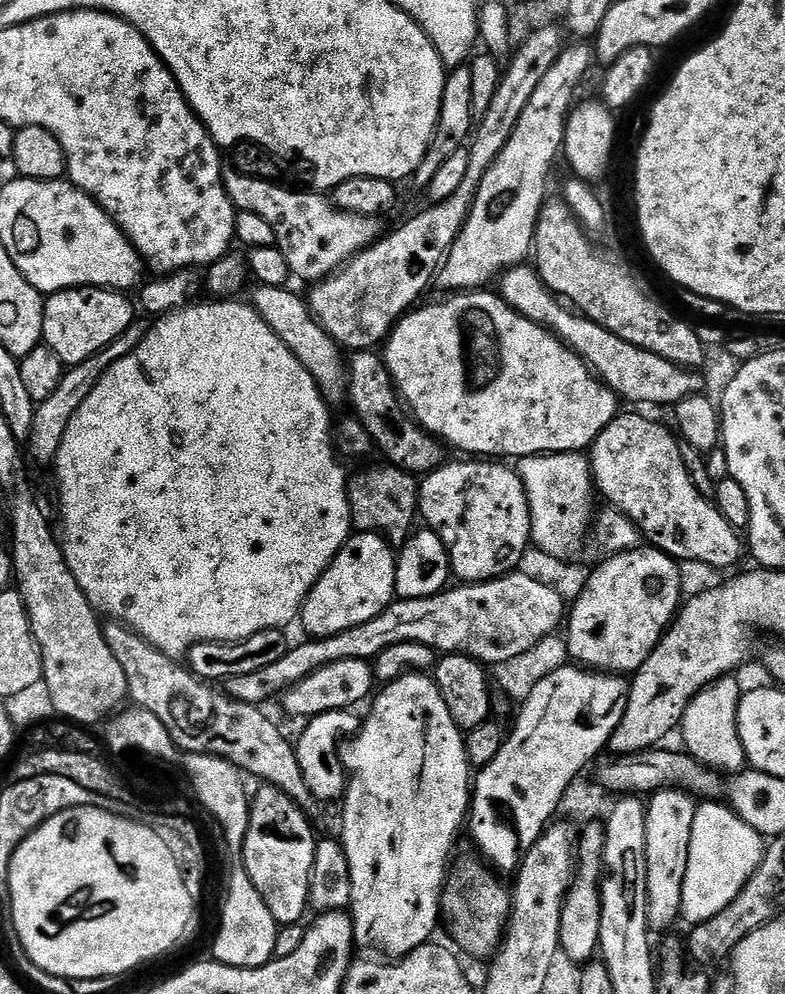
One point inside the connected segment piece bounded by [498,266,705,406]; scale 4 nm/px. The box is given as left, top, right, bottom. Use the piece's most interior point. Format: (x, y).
(636, 375)

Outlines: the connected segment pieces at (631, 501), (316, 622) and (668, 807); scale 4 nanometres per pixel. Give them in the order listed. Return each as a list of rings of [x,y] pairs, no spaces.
[[[632,412],[625,416],[613,415],[590,449],[595,491],[599,494],[601,492],[612,503],[609,505],[621,516],[628,517],[651,547],[660,549],[667,556],[680,562],[693,560],[694,563],[705,564],[708,568],[732,568],[740,560],[741,533],[732,528],[730,522],[722,518],[715,503],[694,486],[682,462],[677,437],[673,433],[672,436],[656,420],[635,416]]]
[[[356,532],[349,536],[304,599],[298,620],[304,623],[307,635],[312,638],[336,636],[342,630],[362,626],[362,622],[370,622],[370,618],[382,614],[396,596],[396,562],[397,553],[383,535]]]
[[[665,788],[651,793],[646,804],[646,914],[648,927],[653,933],[664,932],[675,920],[681,919],[682,882],[686,882],[686,862],[690,862],[690,834],[694,831],[694,814],[697,801],[692,801],[687,791]]]

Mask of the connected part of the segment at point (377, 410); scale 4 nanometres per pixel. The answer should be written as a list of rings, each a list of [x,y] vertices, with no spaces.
[[[356,350],[349,356],[346,360],[346,400],[352,403],[352,408],[356,411],[353,412],[355,419],[366,426],[373,445],[385,456],[384,460],[411,474],[427,474],[445,463],[445,449],[441,441],[429,436],[414,423],[402,407],[383,359],[372,350]]]

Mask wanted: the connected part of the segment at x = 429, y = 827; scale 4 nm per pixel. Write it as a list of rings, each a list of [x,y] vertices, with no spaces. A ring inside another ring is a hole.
[[[413,674],[398,678],[392,684],[383,685],[378,695],[371,701],[372,709],[368,717],[363,717],[360,731],[355,733],[352,745],[345,747],[342,752],[342,763],[346,773],[346,787],[342,797],[344,804],[344,825],[338,833],[344,846],[344,853],[350,866],[350,882],[352,883],[352,903],[350,915],[352,918],[352,930],[357,945],[377,944],[389,952],[389,957],[399,958],[407,956],[418,946],[429,943],[433,939],[432,931],[436,923],[442,920],[442,897],[446,877],[449,875],[448,859],[452,856],[452,847],[456,844],[456,835],[460,827],[465,827],[466,817],[470,812],[470,789],[474,784],[474,772],[468,763],[468,749],[466,747],[465,733],[450,718],[450,710],[446,710],[446,702],[442,702],[442,694],[438,690],[435,679],[428,674]]]

